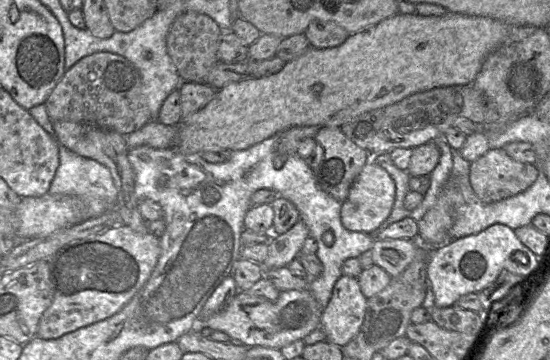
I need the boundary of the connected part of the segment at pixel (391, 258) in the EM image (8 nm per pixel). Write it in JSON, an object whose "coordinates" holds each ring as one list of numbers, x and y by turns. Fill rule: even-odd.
{"coordinates":[[411,239,375,240,371,249,373,262,383,268,391,278,395,278,413,262,418,248]]}

